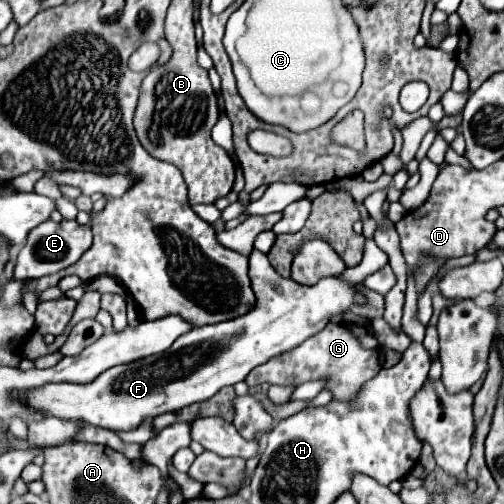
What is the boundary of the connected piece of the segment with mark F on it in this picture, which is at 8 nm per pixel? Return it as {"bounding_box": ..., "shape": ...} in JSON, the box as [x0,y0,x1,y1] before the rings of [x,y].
{"bounding_box":[16,248,362,432],"shape":[[[255,248],[249,256],[249,277],[252,288],[258,290],[258,302],[248,314],[214,326],[194,328],[176,340],[176,348],[172,346],[162,354],[114,366],[102,372],[92,384],[46,384],[36,390],[18,392],[16,396],[32,408],[40,408],[62,420],[86,420],[114,432],[134,430],[146,418],[204,402],[220,388],[244,380],[254,366],[302,344],[320,332],[332,316],[348,312],[356,304],[356,296],[362,294],[358,286],[350,288],[346,280],[338,280],[336,276],[322,278],[314,286],[302,286],[280,276],[268,262],[268,256]]]}

